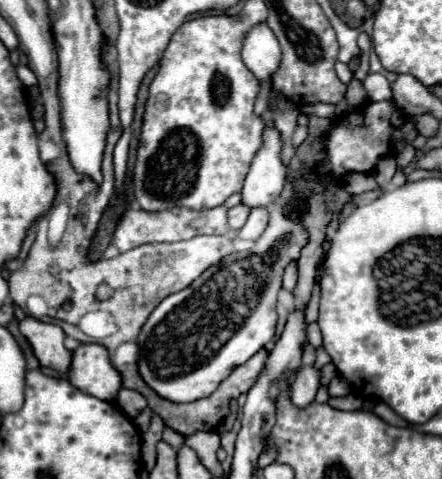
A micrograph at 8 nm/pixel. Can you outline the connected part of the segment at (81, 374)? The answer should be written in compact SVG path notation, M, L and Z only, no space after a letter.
M83 344L73 352L69 380L105 402L113 402L121 390L121 372L111 364L107 348L101 344Z

